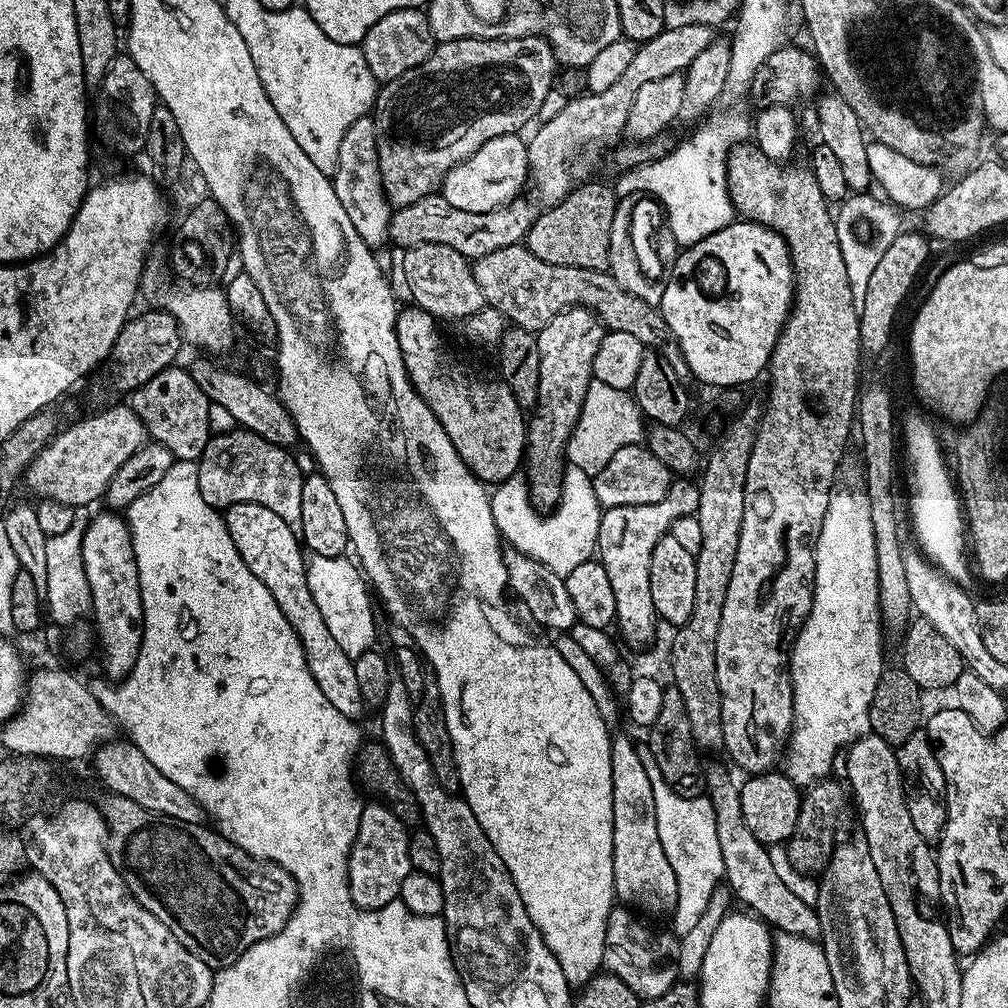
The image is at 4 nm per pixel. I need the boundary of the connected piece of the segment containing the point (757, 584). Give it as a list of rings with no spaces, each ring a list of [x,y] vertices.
[[[736,146],[728,153],[728,193],[730,194],[730,202],[737,217],[743,218],[745,221],[761,224],[770,230],[774,230],[782,237],[788,247],[788,252],[792,256],[792,275],[794,277],[794,295],[792,297],[792,307],[788,314],[788,320],[784,324],[783,330],[780,332],[778,342],[772,351],[772,359],[768,361],[766,369],[766,380],[768,376],[768,408],[763,409],[760,422],[756,425],[756,437],[754,438],[754,446],[750,450],[750,462],[746,466],[746,486],[744,487],[744,513],[742,514],[742,530],[738,538],[738,554],[734,558],[734,570],[730,574],[730,586],[726,586],[726,602],[722,602],[722,622],[718,622],[718,642],[716,643],[716,685],[720,691],[720,725],[722,726],[722,748],[728,751],[728,756],[744,771],[744,774],[759,774],[769,771],[773,767],[772,764],[776,760],[776,755],[781,755],[782,749],[785,747],[786,741],[792,730],[792,677],[788,671],[788,658],[792,650],[792,642],[796,638],[804,620],[810,614],[810,606],[812,605],[812,591],[814,590],[814,574],[816,573],[816,539],[822,530],[822,518],[826,518],[826,506],[830,502],[834,489],[837,487],[836,471],[840,468],[840,459],[844,456],[844,443],[848,440],[848,435],[854,432],[854,417],[856,415],[856,406],[858,403],[858,389],[861,387],[860,380],[860,356],[862,357],[862,349],[860,346],[860,317],[856,314],[853,305],[853,299],[850,292],[849,279],[846,276],[846,265],[842,260],[842,252],[839,250],[838,234],[836,233],[836,225],[834,223],[833,213],[828,213],[830,208],[829,201],[825,200],[822,190],[818,190],[818,182],[814,182],[814,174],[811,167],[804,168],[788,168],[792,166],[781,166],[779,163],[768,160],[766,154],[755,146]]]

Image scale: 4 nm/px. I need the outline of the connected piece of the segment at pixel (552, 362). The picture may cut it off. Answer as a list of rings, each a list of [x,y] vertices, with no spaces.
[[[567,308],[535,333],[538,346],[537,402],[526,420],[528,438],[522,461],[523,467],[528,467],[528,499],[535,508],[552,510],[560,500],[566,445],[582,414],[586,390],[594,379],[594,354],[598,354],[605,331],[604,324],[589,308]]]

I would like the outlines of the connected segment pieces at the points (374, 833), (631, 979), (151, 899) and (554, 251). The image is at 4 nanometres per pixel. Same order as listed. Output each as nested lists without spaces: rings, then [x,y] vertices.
[[[376,800],[370,802],[372,803],[365,803],[361,807],[358,834],[355,836],[354,846],[348,856],[348,885],[352,901],[360,908],[381,908],[399,897],[402,882],[414,869],[408,850],[409,829],[385,803]]]
[[[616,906],[608,916],[602,968],[603,971],[622,978],[622,982],[626,982],[626,986],[630,986],[630,990],[634,990],[641,1001],[653,1000],[666,994],[666,990],[677,983],[676,963],[680,942],[671,931],[655,932],[631,914],[636,915],[627,907]]]
[[[115,794],[109,795],[107,798],[109,800],[102,804],[102,811],[108,825],[106,837],[108,857],[110,862],[114,862],[118,874],[123,878],[128,893],[146,910],[150,910],[150,914],[154,914],[154,918],[158,918],[158,922],[162,922],[162,926],[166,926],[166,930],[170,930],[170,934],[174,934],[174,938],[178,938],[178,942],[182,942],[182,946],[186,946],[186,950],[190,950],[190,954],[202,958],[202,962],[206,962],[209,968],[219,970],[225,968],[227,964],[233,964],[250,945],[257,944],[259,940],[265,940],[267,936],[273,936],[282,930],[282,926],[286,926],[296,902],[296,880],[286,870],[282,870],[282,866],[254,859],[250,854],[243,852],[237,844],[231,844],[225,836],[220,835],[215,827],[204,828],[203,823],[178,822],[174,818],[166,818],[154,810],[146,810]]]
[[[581,183],[561,204],[541,211],[536,220],[528,227],[526,247],[534,254],[534,258],[542,258],[542,262],[550,262],[558,266],[578,266],[590,270],[604,270],[608,267],[610,254],[610,222],[614,222],[614,210],[618,199],[615,191],[604,184]]]

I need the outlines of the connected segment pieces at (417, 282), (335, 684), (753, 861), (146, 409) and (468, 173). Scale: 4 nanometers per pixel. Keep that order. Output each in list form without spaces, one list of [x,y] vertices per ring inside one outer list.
[[[419,244],[407,249],[403,256],[404,276],[408,279],[411,303],[422,311],[431,313],[437,321],[462,322],[485,307],[482,290],[478,290],[478,282],[474,282],[469,257],[458,254],[458,250],[450,250],[450,246],[441,244]]]
[[[258,502],[231,504],[223,513],[223,517],[224,524],[228,527],[228,537],[234,542],[242,562],[246,562],[250,574],[254,574],[254,578],[258,578],[264,583],[266,590],[270,590],[270,594],[274,594],[274,602],[278,602],[278,610],[282,610],[286,622],[290,622],[290,626],[298,634],[310,674],[314,678],[314,682],[318,682],[318,690],[322,690],[322,694],[326,694],[326,702],[330,702],[330,706],[334,706],[334,710],[338,710],[338,714],[346,714],[346,718],[359,721],[360,715],[366,711],[366,705],[362,691],[358,688],[353,659],[343,652],[341,646],[338,646],[328,633],[326,622],[314,602],[314,594],[310,594],[306,559],[304,560],[306,552],[302,547],[302,540],[297,529],[286,526],[286,522],[282,522],[282,518],[278,518],[278,514],[274,514],[274,510],[266,510],[266,506],[258,506]]]
[[[720,768],[707,769],[706,772],[706,795],[712,801],[712,809],[716,815],[716,829],[718,830],[718,846],[722,846],[722,862],[724,863],[724,880],[730,889],[731,895],[741,900],[745,909],[751,910],[759,916],[765,924],[780,932],[789,932],[799,936],[816,938],[820,936],[820,919],[813,906],[807,905],[794,892],[789,881],[778,874],[771,861],[769,849],[758,839],[750,834],[744,819],[742,818],[742,806],[740,805],[741,789],[732,785],[732,780]]]
[[[173,366],[162,370],[154,374],[150,382],[133,388],[130,393],[130,407],[144,423],[145,433],[155,443],[166,446],[173,458],[199,461],[214,432],[214,408],[207,394],[198,386],[198,382],[194,382],[191,371],[187,367],[180,367]]]
[[[517,133],[488,139],[471,158],[444,176],[440,194],[450,206],[471,213],[490,213],[517,199],[530,178],[527,141]]]

